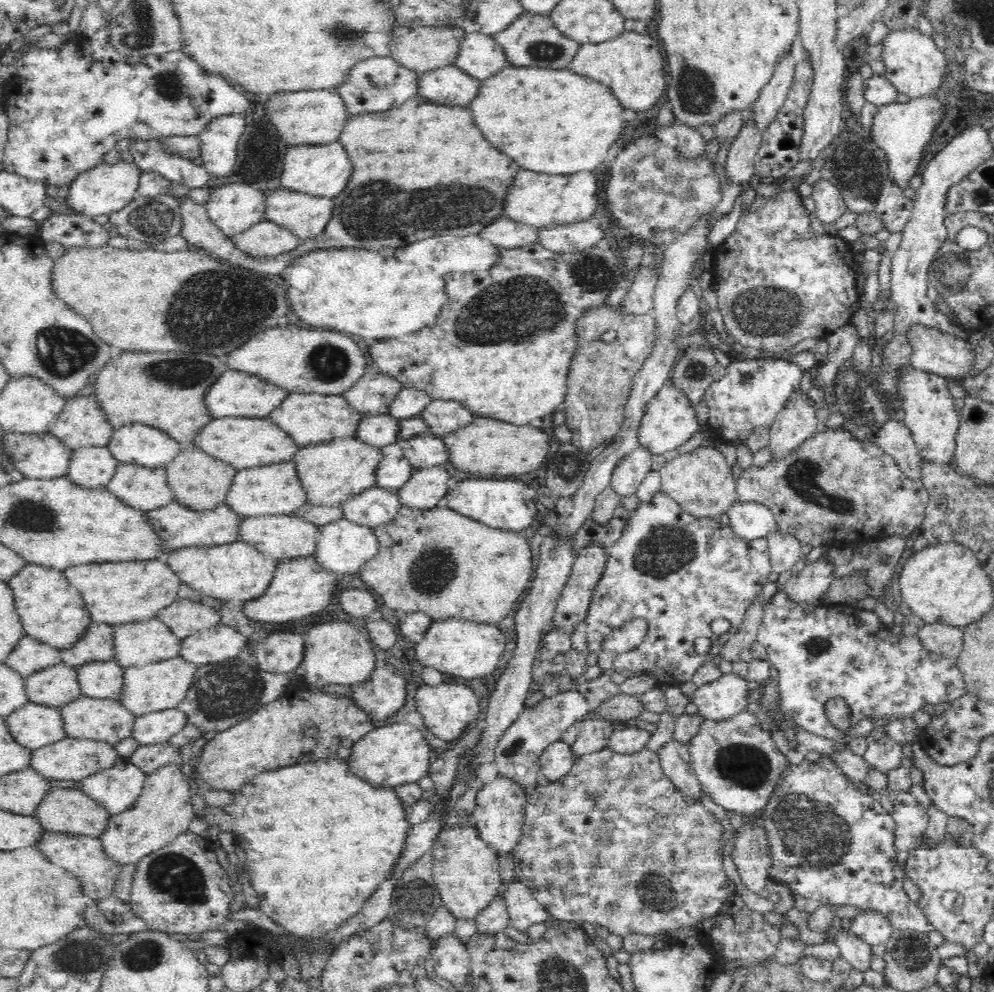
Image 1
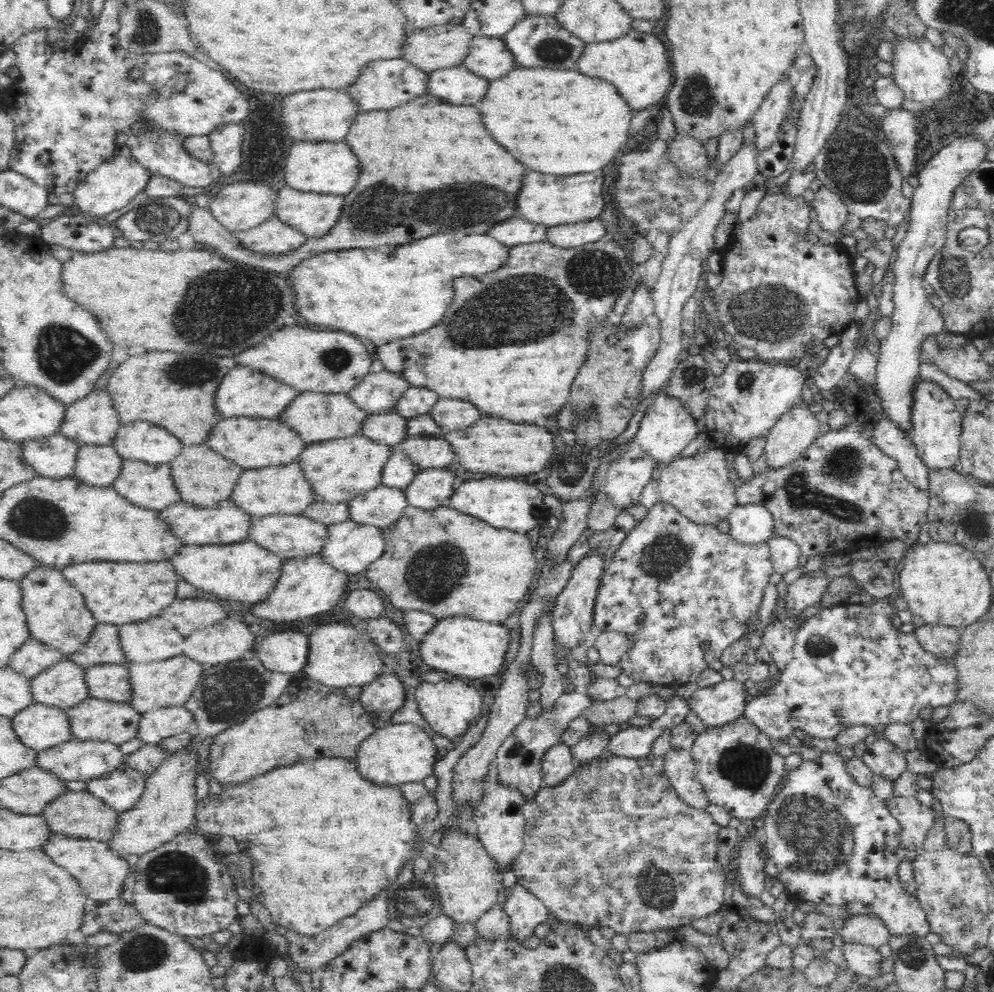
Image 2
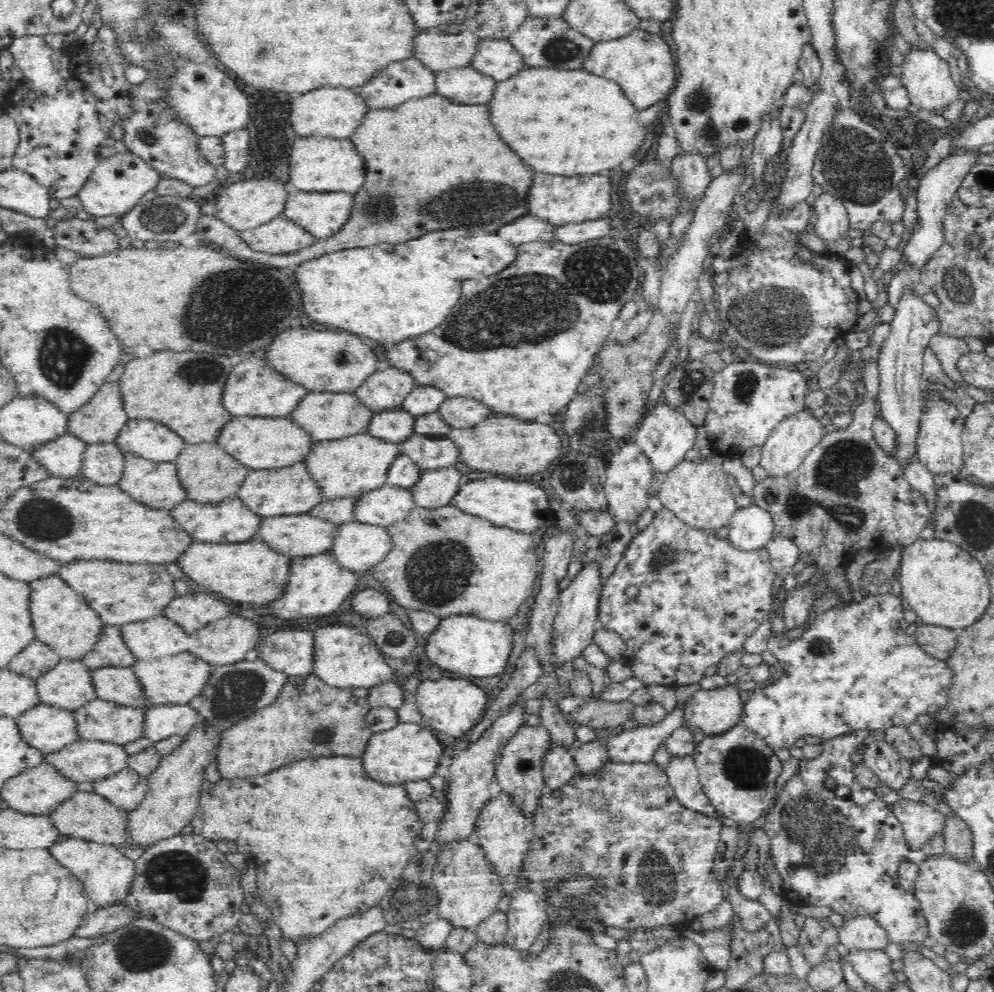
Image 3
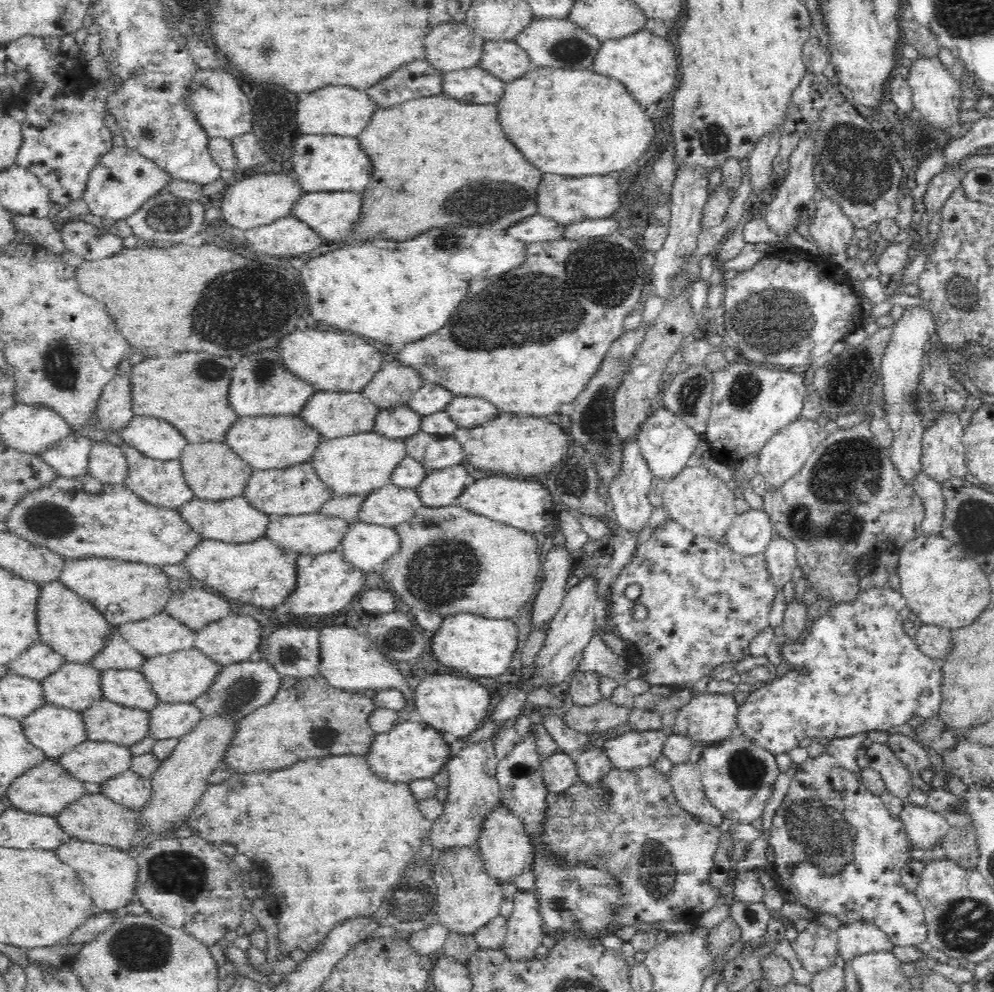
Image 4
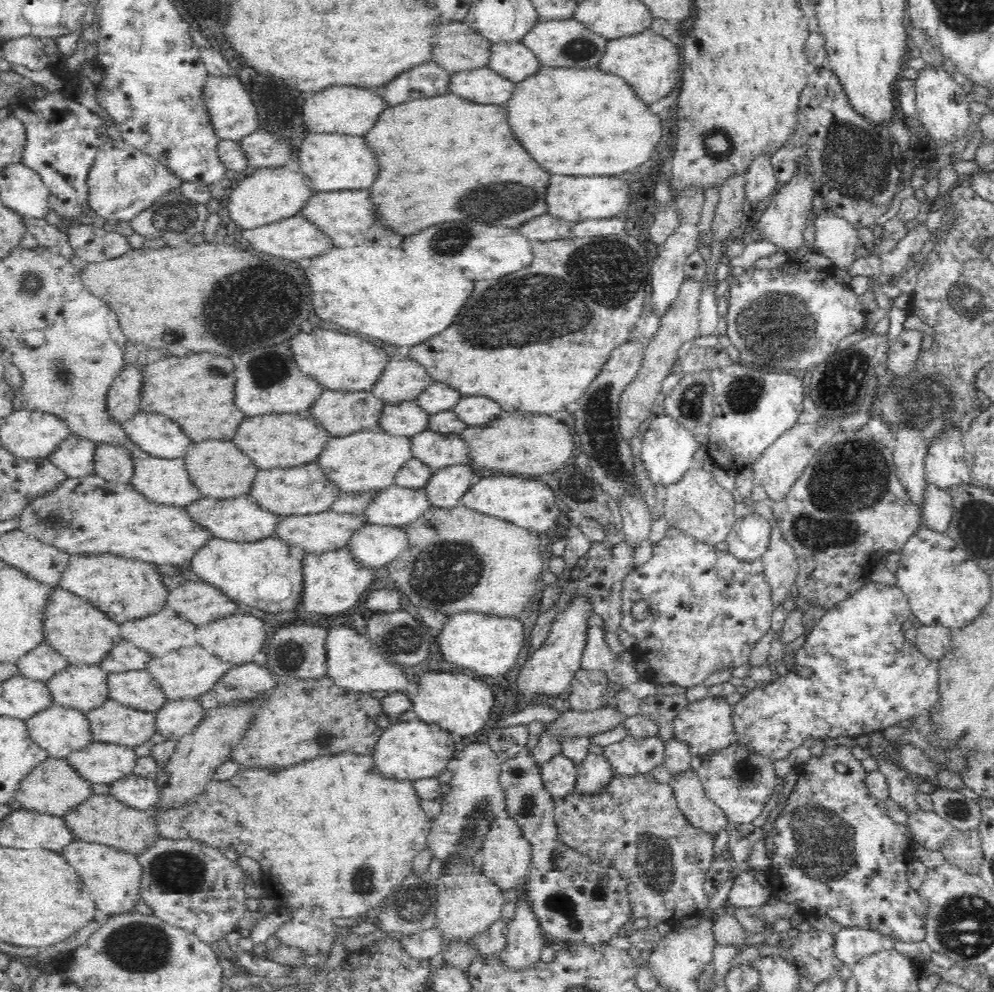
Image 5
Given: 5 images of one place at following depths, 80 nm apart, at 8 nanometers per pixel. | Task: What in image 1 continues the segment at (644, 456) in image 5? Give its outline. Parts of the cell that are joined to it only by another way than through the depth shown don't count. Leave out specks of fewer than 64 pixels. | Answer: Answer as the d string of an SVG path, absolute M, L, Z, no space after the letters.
M668 379L668 382L662 386L656 396L653 396L652 400L649 400L646 405L638 425L638 442L650 454L658 454L658 456L665 457L672 456L678 448L682 448L700 430L700 424L696 420L696 412L690 406L686 395L674 388L671 379Z

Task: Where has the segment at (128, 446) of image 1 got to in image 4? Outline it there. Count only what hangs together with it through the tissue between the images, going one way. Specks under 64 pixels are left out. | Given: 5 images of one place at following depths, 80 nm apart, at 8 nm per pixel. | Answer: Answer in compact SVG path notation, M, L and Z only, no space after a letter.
M135 414L120 435L126 443L156 460L179 459L189 443L176 425L155 416Z

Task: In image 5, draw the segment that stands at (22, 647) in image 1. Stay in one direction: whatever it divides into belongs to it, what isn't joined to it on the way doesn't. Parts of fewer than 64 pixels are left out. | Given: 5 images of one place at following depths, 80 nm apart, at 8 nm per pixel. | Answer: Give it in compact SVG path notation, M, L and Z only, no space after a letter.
M43 643L40 647L28 652L26 656L22 656L16 665L18 665L19 674L23 677L46 683L70 665L70 661L62 653Z

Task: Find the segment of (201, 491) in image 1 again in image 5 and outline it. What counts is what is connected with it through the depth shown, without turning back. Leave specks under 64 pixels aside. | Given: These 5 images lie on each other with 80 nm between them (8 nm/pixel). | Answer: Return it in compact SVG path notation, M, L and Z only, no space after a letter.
M206 440L206 442L193 442L184 454L186 468L190 479L205 497L225 499L250 492L252 482L258 476L260 467L252 457L244 453L238 445L230 440Z

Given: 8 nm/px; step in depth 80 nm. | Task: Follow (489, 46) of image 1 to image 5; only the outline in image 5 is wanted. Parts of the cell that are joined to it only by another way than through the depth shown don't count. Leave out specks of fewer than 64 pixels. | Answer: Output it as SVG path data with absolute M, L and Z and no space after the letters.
M521 42L492 43L488 67L517 83L535 75L540 69L540 59L532 49Z

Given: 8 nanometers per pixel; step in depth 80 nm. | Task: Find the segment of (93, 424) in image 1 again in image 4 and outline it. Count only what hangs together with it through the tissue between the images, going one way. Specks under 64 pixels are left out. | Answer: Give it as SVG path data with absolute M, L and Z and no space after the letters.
M131 373L116 375L107 384L100 396L99 413L100 427L114 431L122 430L134 418L134 403L132 403Z

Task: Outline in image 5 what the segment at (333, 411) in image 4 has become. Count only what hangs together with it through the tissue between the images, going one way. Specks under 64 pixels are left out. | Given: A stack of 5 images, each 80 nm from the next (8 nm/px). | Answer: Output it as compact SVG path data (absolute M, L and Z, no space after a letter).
M326 390L316 400L316 404L310 408L309 414L318 418L320 423L330 431L333 437L348 436L360 431L377 429L380 416L385 406L384 400L376 397L372 391L339 391Z

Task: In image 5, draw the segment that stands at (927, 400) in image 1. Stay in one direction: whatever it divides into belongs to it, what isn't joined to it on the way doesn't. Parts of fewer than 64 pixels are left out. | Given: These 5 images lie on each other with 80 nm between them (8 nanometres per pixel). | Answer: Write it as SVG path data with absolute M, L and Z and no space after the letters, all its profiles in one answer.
M954 428L932 440L926 456L927 481L940 490L948 491L956 486L971 486L976 481L972 478L972 471L965 459L965 448L962 442L963 428Z

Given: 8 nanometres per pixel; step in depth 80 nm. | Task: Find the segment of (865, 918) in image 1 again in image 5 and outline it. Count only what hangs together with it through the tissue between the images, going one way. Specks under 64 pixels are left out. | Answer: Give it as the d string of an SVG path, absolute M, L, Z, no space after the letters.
M842 928L835 934L834 952L841 963L852 967L880 949L891 949L894 941L876 930Z

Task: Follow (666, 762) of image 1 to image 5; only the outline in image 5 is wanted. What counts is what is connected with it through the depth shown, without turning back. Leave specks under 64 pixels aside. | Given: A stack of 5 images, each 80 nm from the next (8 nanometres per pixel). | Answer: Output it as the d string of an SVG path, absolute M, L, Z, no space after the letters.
M692 768L686 770L684 774L680 774L680 776L676 776L676 778L673 779L671 786L678 806L688 821L689 826L694 827L698 832L709 834L714 840L716 840L716 836L718 836L722 830L727 829L729 822L726 815L720 807L716 806L714 801L708 798L696 771Z

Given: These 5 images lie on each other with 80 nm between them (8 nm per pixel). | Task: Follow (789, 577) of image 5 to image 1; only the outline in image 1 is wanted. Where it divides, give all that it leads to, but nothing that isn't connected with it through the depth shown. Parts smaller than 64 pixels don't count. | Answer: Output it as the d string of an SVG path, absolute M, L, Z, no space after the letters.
M777 530L768 534L767 541L770 561L772 561L772 573L769 577L771 583L778 581L778 574L788 572L796 566L801 556L801 544L794 536L782 534Z

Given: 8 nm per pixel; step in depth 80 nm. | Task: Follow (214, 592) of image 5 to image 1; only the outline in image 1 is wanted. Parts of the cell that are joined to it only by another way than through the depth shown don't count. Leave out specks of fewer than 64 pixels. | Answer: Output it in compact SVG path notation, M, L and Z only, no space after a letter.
M180 597L158 612L157 617L162 619L181 640L204 628L212 628L221 623L221 611L217 608Z

